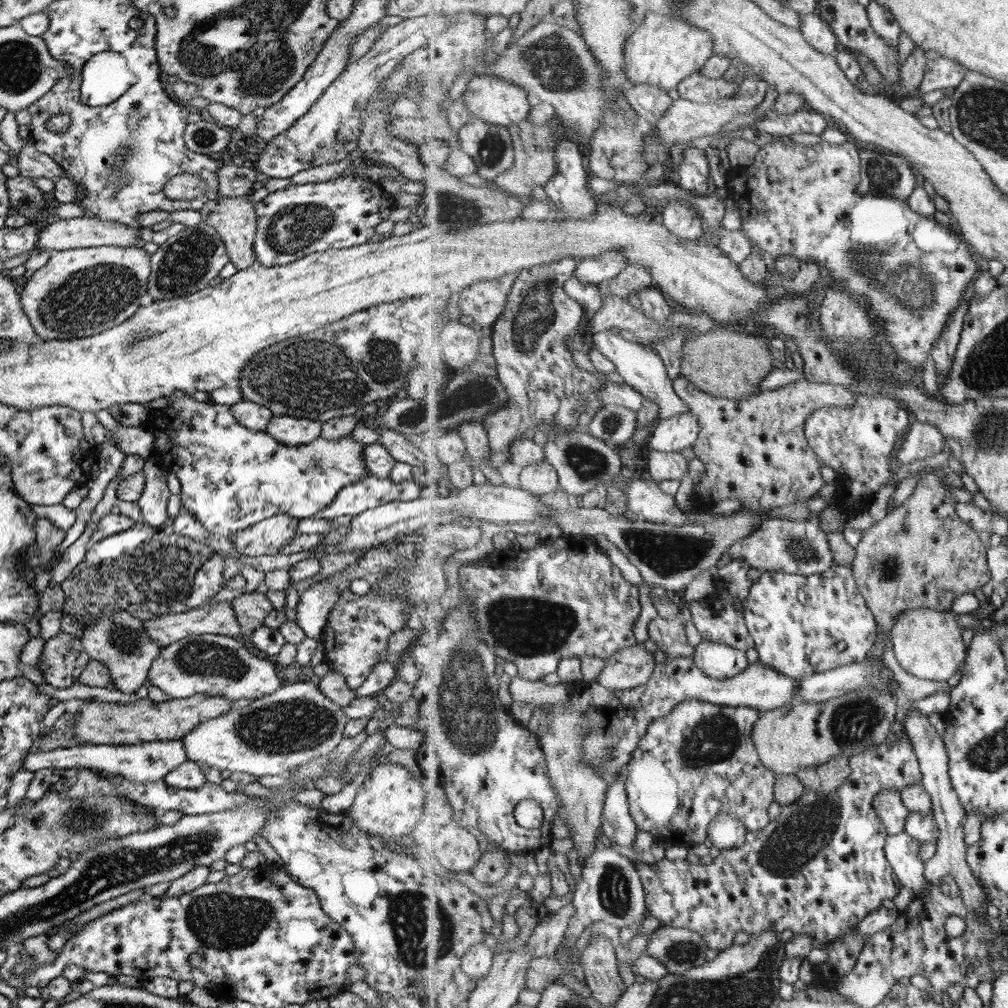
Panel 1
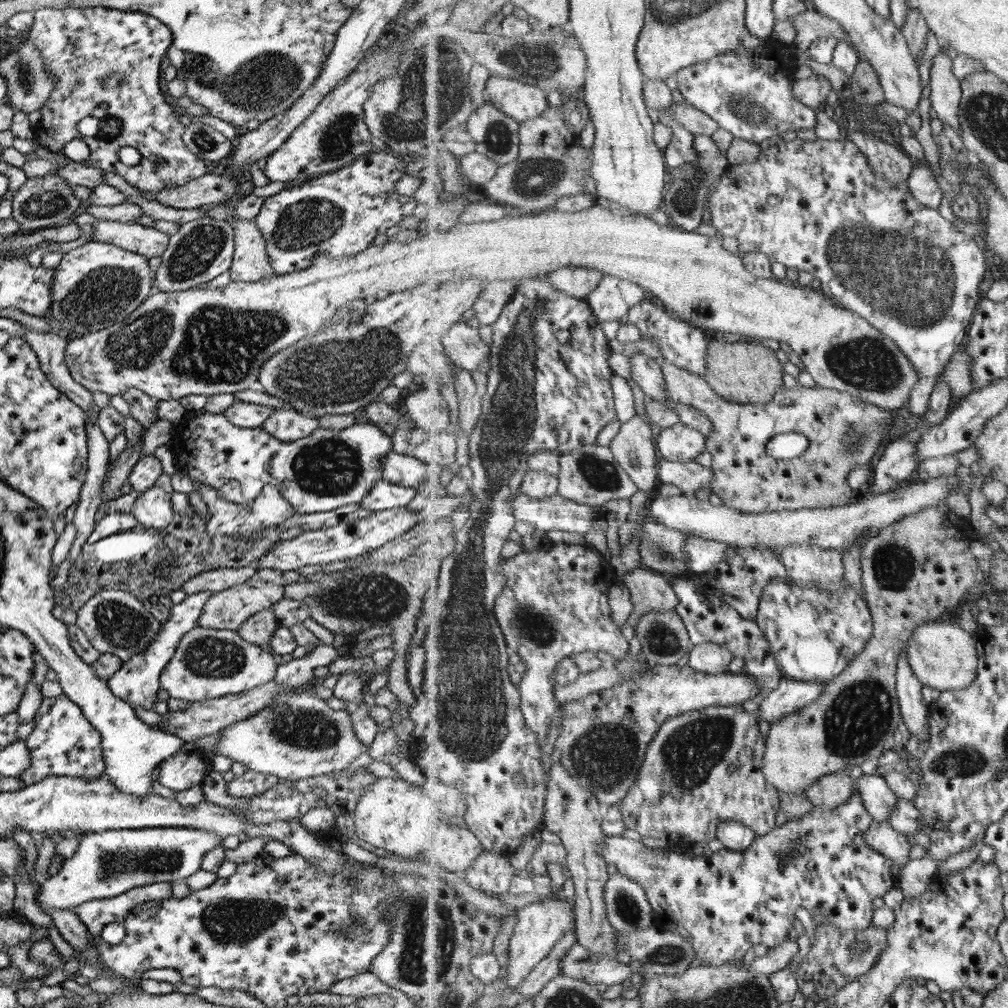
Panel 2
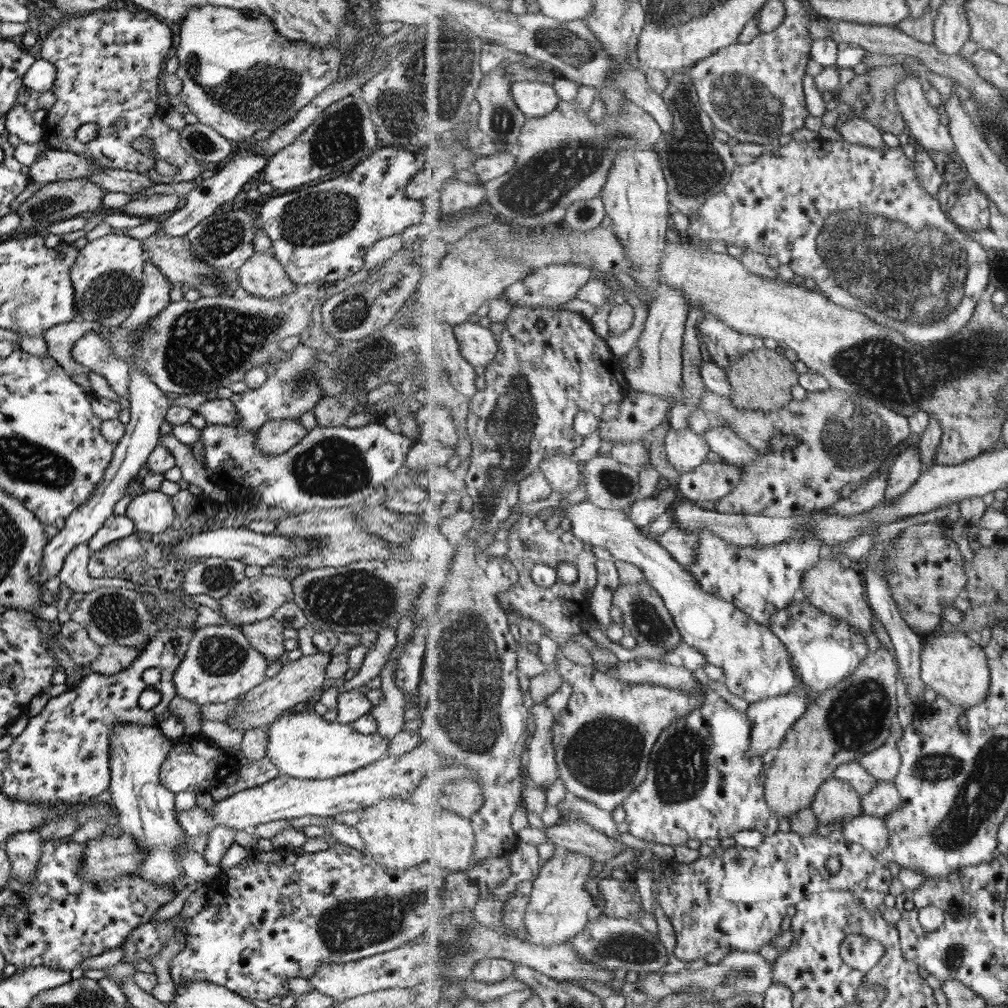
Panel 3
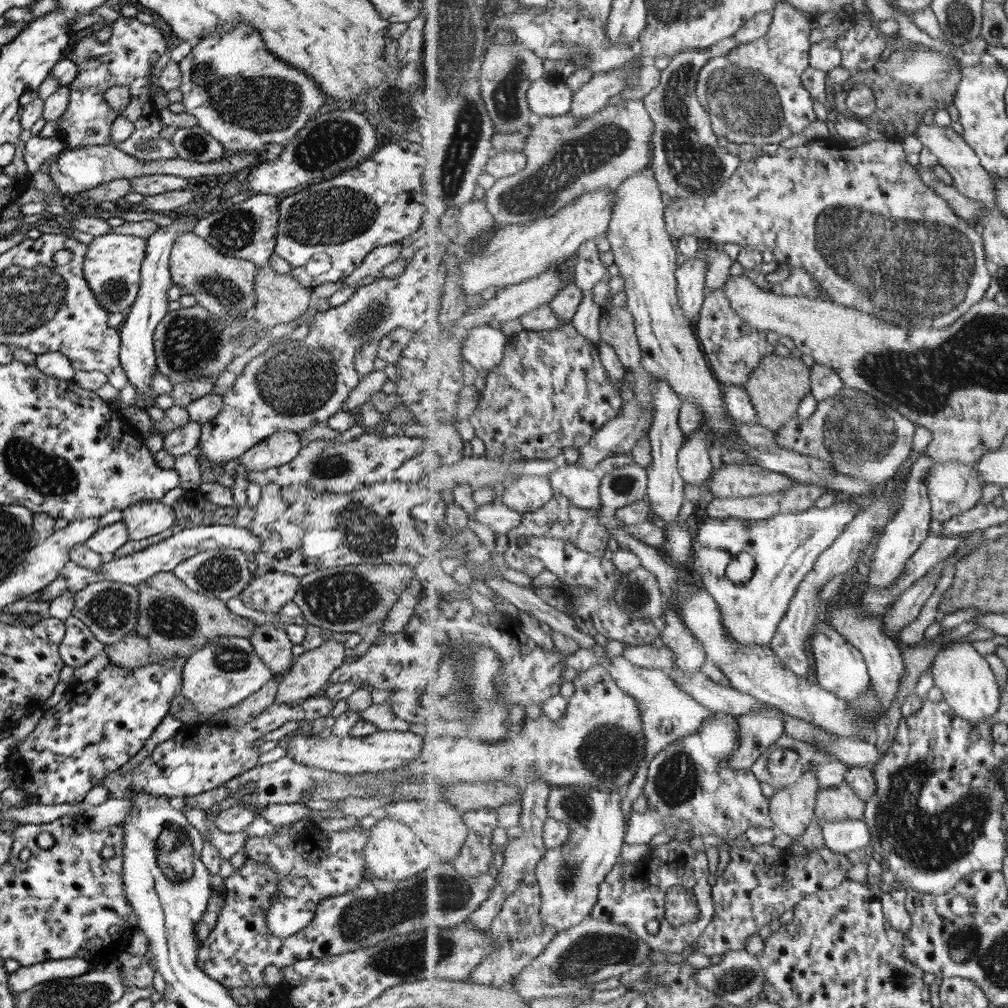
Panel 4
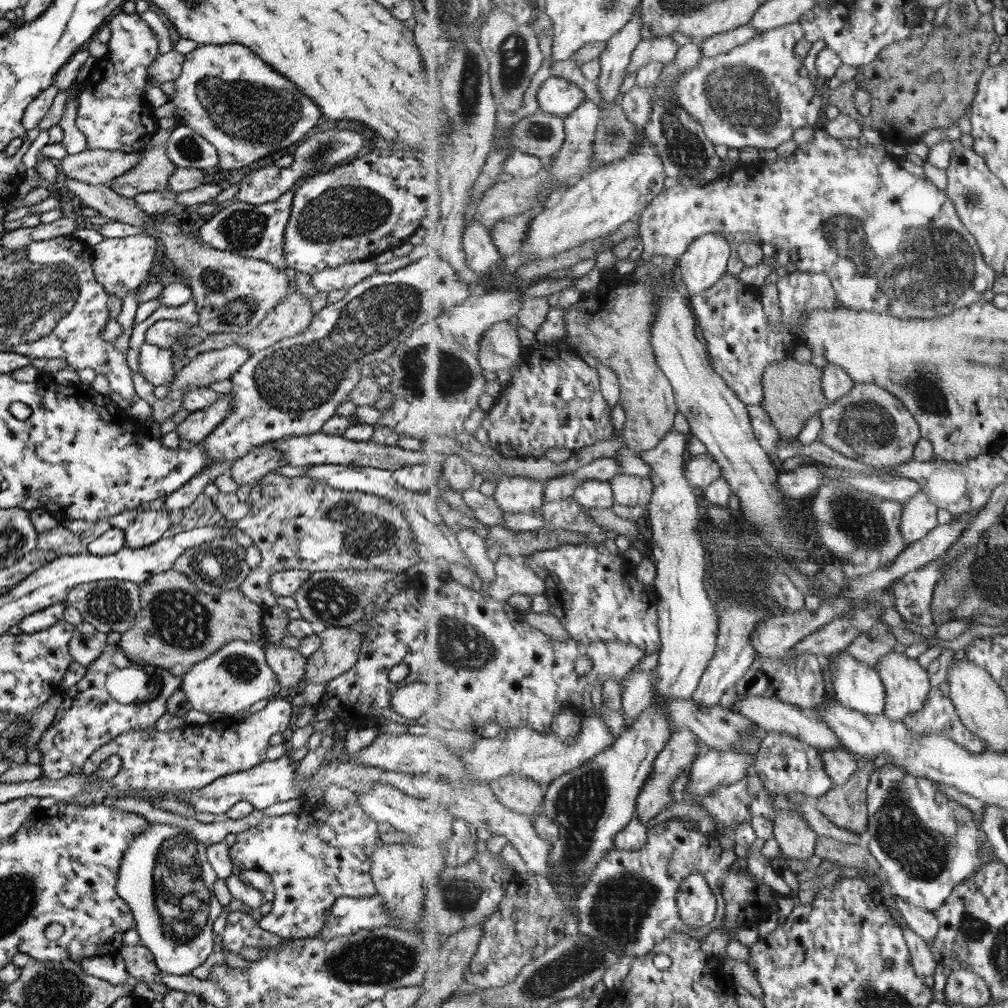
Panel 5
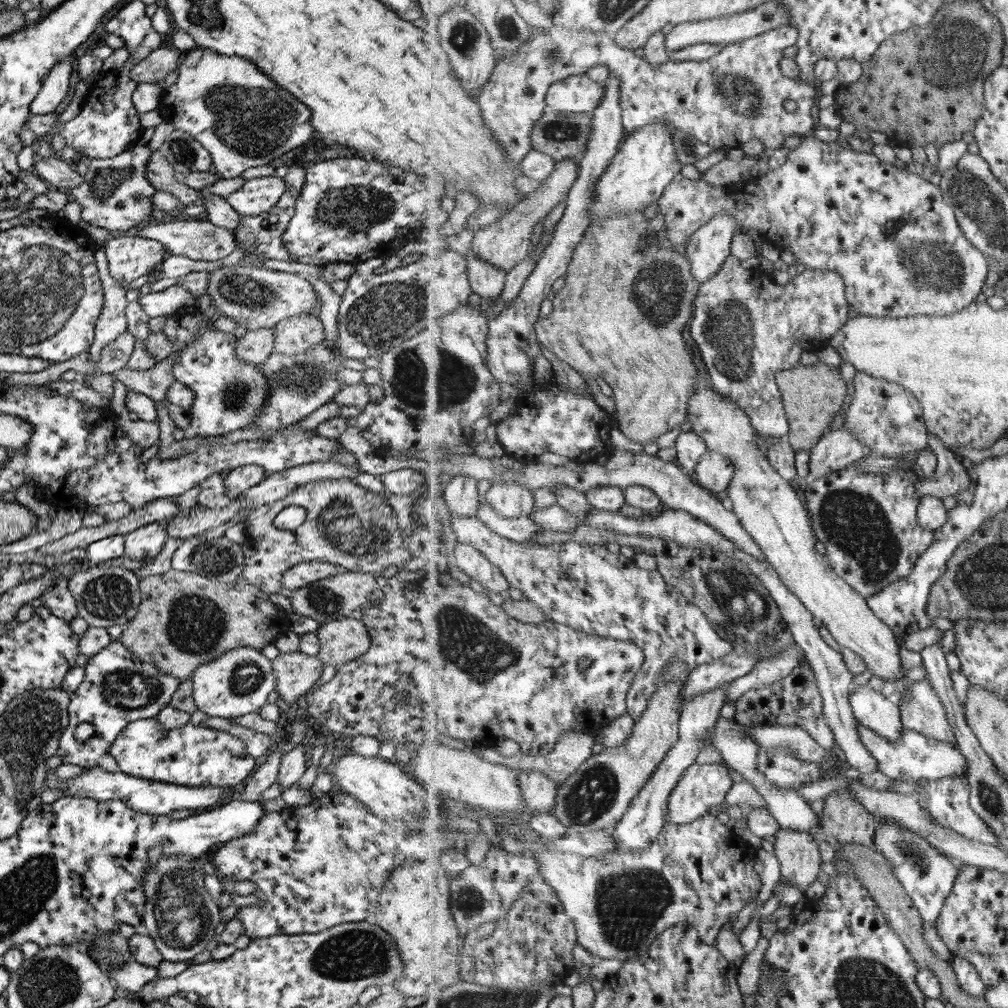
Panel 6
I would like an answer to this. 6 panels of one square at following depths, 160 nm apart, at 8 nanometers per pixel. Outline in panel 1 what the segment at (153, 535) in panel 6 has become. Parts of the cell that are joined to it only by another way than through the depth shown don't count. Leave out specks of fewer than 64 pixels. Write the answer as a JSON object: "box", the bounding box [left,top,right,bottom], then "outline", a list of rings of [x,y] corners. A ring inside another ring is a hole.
{"box":[135,461,170,527],"outline":[[[145,461],[139,471],[143,475],[143,491],[135,504],[139,507],[140,520],[150,527],[159,526],[170,520],[165,511],[170,496],[167,470],[157,462]]]}

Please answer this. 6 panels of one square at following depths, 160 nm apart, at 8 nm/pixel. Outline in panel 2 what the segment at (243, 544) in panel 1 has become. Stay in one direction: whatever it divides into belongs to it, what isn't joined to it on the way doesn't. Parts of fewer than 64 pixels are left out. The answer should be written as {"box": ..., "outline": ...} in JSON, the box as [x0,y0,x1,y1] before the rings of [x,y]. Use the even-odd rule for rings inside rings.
{"box":[194,484,294,538],"outline":[[[194,484],[194,490],[199,492],[201,500],[205,503],[210,513],[209,520],[206,523],[206,531],[209,535],[223,536],[224,538],[253,538],[259,530],[266,526],[275,526],[287,520],[294,513],[290,504],[275,491],[271,485],[264,487],[262,492],[255,499],[245,506],[242,504],[233,504],[220,500],[219,493],[212,490],[206,484]]]}

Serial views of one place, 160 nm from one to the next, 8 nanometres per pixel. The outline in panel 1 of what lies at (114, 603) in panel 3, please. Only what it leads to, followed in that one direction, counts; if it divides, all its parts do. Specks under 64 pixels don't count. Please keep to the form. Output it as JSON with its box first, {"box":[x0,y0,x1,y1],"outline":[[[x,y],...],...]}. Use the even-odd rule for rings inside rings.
{"box":[80,610,163,696],"outline":[[[125,610],[101,611],[96,622],[83,628],[80,643],[90,660],[96,660],[106,666],[113,689],[127,696],[133,695],[147,678],[148,668],[163,646],[150,639],[142,629],[138,618],[127,614]]]}

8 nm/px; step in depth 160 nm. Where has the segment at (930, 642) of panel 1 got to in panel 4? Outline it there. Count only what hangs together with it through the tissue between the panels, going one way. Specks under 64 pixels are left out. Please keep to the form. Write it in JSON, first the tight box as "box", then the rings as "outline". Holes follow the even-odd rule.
{"box":[931,640,1003,727],"outline":[[[960,640],[947,643],[936,656],[931,672],[934,686],[942,691],[944,700],[955,714],[967,720],[972,727],[999,714],[999,708],[1003,704],[999,684],[995,680],[991,664],[973,648],[971,642]]]}

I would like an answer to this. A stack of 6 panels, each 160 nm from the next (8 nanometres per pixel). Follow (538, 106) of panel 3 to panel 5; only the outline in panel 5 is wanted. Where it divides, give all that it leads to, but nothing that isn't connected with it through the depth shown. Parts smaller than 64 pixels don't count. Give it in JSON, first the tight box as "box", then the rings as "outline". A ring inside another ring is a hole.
{"box":[537,75,587,117],"outline":[[[550,75],[537,91],[538,105],[545,111],[559,117],[566,117],[582,106],[587,99],[585,92],[562,77]]]}

